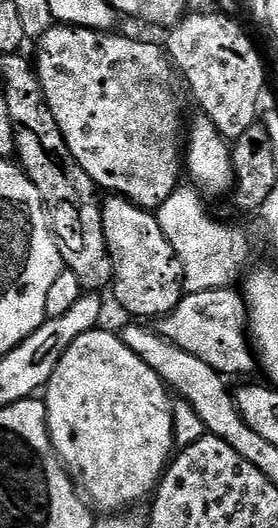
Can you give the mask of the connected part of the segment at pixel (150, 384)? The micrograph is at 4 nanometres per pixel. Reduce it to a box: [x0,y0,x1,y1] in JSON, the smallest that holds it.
[42,329,176,512]

